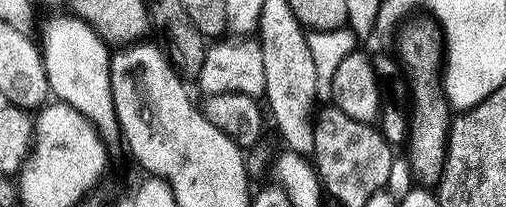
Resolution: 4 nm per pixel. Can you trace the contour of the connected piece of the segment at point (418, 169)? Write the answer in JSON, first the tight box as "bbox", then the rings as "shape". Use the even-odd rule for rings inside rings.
{"bbox":[397,21,452,187],"shape":[[[422,21],[419,25],[407,27],[402,42],[398,45],[397,56],[404,66],[404,73],[414,80],[412,83],[412,116],[408,138],[408,160],[414,180],[422,187],[436,187],[444,175],[446,146],[450,144],[452,109],[447,104],[439,85],[440,68],[444,61],[443,35],[439,26]],[[406,64],[406,65],[405,65]],[[436,80],[436,82],[434,82]]]}

